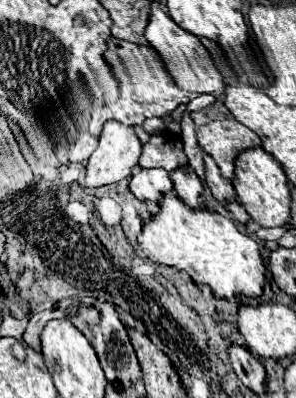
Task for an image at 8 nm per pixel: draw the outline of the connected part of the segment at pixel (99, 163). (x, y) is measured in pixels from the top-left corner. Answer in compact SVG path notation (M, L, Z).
M107 120L99 134L99 146L89 156L85 186L105 186L131 176L141 156L141 142L131 126Z

